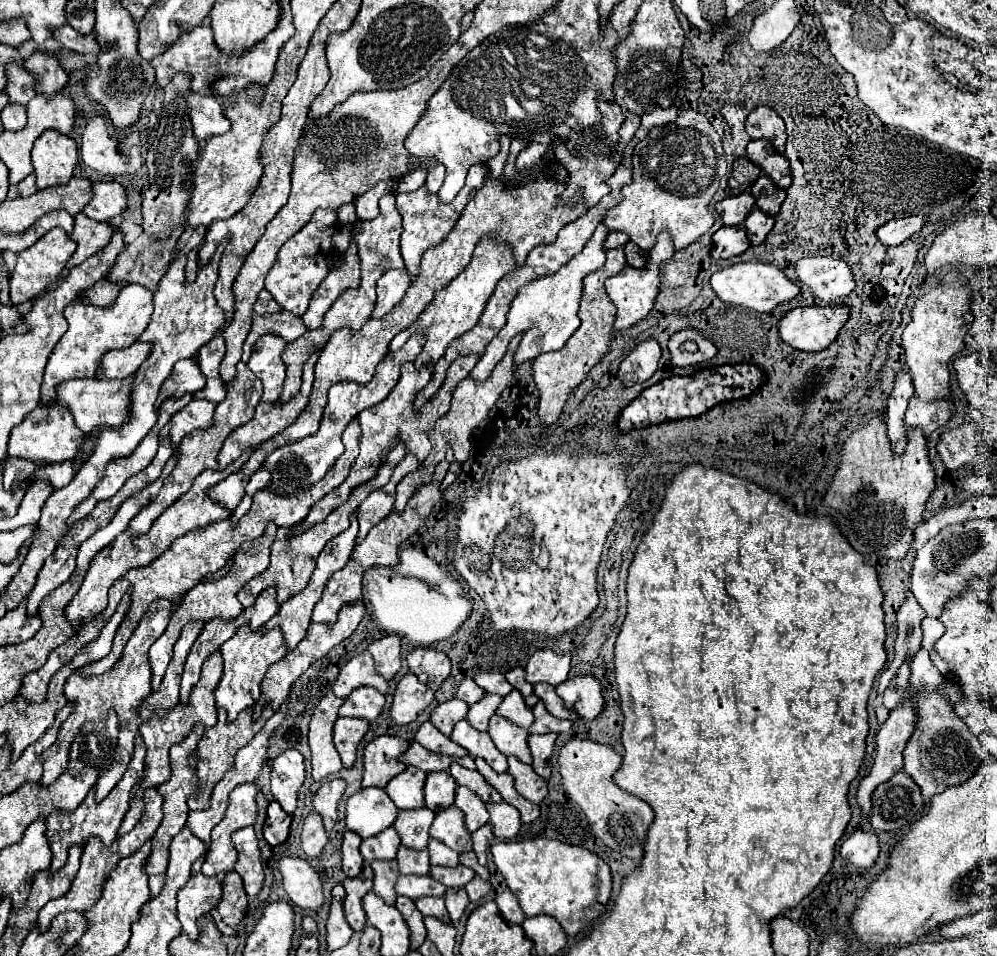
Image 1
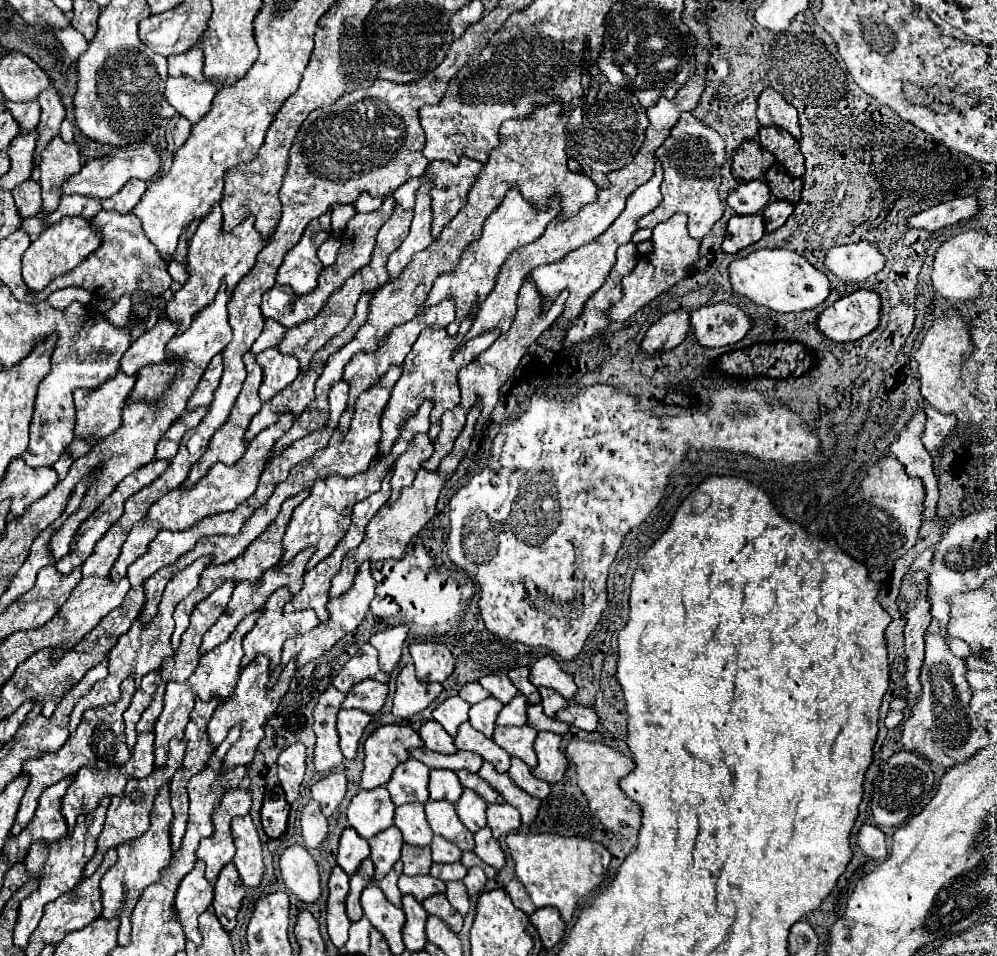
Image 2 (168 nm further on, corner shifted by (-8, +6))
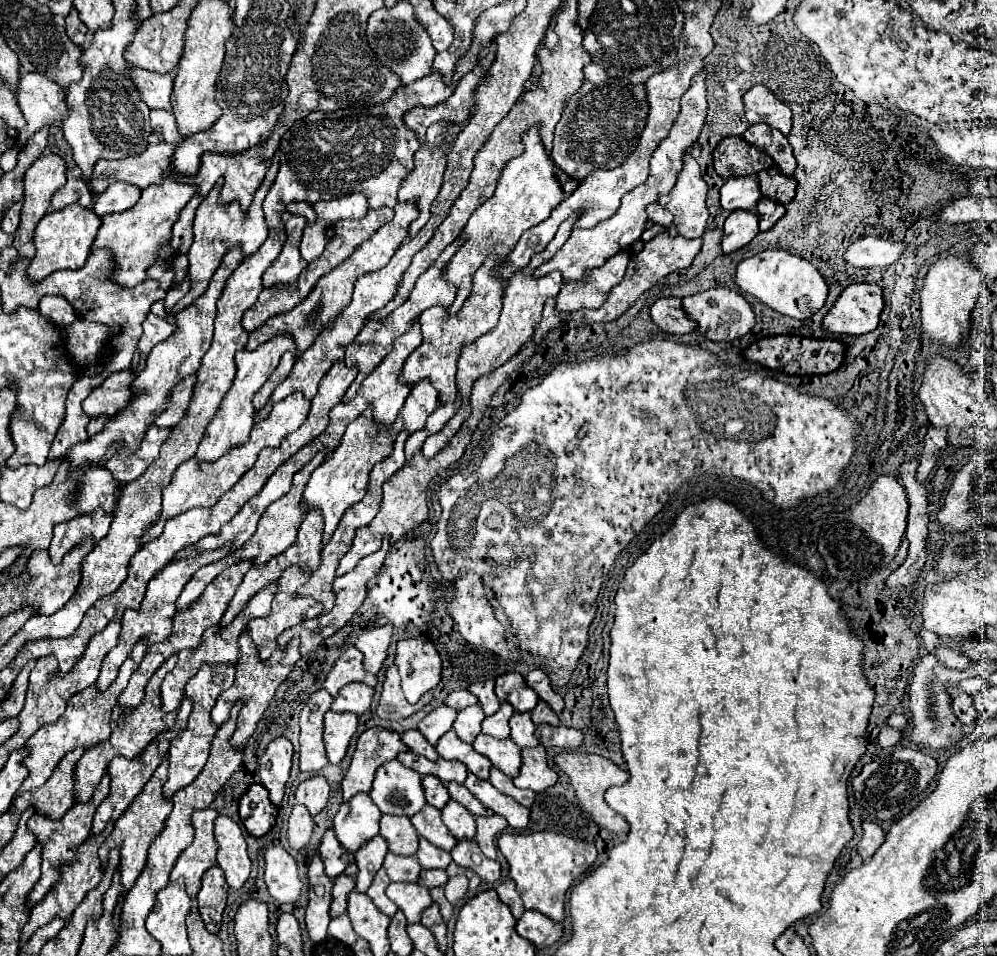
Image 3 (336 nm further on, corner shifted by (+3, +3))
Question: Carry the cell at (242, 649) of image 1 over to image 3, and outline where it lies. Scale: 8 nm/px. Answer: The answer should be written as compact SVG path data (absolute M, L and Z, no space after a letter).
M288 568L286 572L282 572L280 574L280 580L278 580L278 592L276 592L276 596L274 596L274 600L272 600L272 610L270 610L270 614L268 616L264 616L264 618L254 618L254 620L250 620L250 624L246 626L246 632L250 634L250 638L254 640L254 644L256 644L256 650L258 650L258 656L260 656L260 660L268 660L270 656L272 656L272 652L276 650L276 636L282 632L282 630L286 630L286 628L292 628L292 626L296 626L296 624L300 624L300 622L304 622L304 620L310 620L310 618L314 618L314 616L318 616L320 612L322 612L322 604L318 604L318 602L314 602L314 600L310 600L310 598L304 598L304 596L298 596L296 592L298 592L298 588L304 584L308 580L308 576L298 576L298 572L294 572L294 568Z

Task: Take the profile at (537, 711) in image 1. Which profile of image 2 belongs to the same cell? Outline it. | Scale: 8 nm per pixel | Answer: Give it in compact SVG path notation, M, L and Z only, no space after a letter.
M541 703L533 705L527 709L527 723L529 727L533 727L535 731L551 731L557 735L567 735L569 733L569 725L567 723L559 723L557 719L551 719L543 713Z

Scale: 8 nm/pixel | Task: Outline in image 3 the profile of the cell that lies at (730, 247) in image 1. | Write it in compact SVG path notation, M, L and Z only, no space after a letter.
M738 210L726 218L724 236L722 236L722 252L730 254L748 242L754 240L758 234L758 216L754 210Z

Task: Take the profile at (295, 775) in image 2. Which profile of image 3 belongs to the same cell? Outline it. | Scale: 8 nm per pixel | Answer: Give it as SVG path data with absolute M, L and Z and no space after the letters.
M286 738L274 740L260 758L260 778L270 792L270 802L278 806L284 798L284 786L292 768L292 744Z

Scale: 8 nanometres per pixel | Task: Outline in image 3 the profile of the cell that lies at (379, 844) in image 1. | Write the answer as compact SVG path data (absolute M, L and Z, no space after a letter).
M380 834L374 836L370 842L366 842L362 848L358 848L358 852L354 854L358 864L358 878L356 878L358 892L366 892L372 886L374 876L382 868L386 854L388 854L388 846Z

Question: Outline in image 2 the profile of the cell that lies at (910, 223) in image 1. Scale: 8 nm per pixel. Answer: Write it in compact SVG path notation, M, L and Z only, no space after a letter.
M977 197L953 199L953 201L939 203L937 207L931 207L923 213L917 213L915 217L909 219L907 225L927 229L927 231L937 231L937 229L949 227L957 221L963 221L963 219L969 219L969 217L977 215L979 209L981 209L981 205L979 205Z

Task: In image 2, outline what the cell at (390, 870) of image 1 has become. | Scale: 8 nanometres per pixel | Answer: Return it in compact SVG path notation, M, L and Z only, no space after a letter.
M397 861L397 863L393 865L393 869L387 873L387 877L383 877L383 879L377 883L377 885L383 889L383 893L387 895L387 899L389 899L395 907L401 907L401 899L403 899L399 887L397 887L397 879L399 879L401 873L403 873L403 865L401 865L401 861Z

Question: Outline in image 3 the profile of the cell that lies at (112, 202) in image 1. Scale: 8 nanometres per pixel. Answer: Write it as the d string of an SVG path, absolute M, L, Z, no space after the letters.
M110 184L102 196L94 200L92 210L102 218L112 212L124 212L132 208L140 198L140 188L134 188L132 184Z

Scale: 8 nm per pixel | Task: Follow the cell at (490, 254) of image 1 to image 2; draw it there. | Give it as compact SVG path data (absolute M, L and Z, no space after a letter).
M511 187L505 195L505 199L501 201L501 205L485 219L483 223L483 233L477 241L473 241L465 253L461 253L459 257L459 263L457 267L451 271L451 273L445 273L445 275L439 275L433 283L433 289L429 291L429 297L425 301L427 307L443 301L445 297L453 297L455 299L455 307L457 307L457 317L453 323L447 325L447 333L449 335L455 335L457 329L459 329L459 323L463 321L463 317L469 315L471 311L471 305L473 303L481 303L489 291L493 289L495 285L495 277L503 265L503 261L513 253L517 251L519 247L523 245L529 245L533 243L537 237L543 235L545 227L549 221L553 221L557 217L557 213L561 211L561 205L559 205L559 197L553 195L549 201L547 201L547 209L545 211L539 211L535 209L529 201L525 201L525 197L521 195L521 191L517 187Z

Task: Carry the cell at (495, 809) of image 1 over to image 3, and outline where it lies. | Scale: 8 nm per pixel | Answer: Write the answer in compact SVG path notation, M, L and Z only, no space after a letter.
M476 816L476 826L478 826L478 832L476 832L476 842L480 844L484 856L496 860L496 838L508 828L506 820L502 816Z

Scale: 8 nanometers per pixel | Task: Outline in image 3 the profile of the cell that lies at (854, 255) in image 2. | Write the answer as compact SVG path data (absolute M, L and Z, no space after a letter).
M866 236L856 240L844 250L844 262L854 268L872 268L872 266L890 266L898 260L904 244L882 240L876 236Z

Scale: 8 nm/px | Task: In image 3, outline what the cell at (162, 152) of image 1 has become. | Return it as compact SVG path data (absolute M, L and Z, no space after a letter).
M194 196L186 204L186 208L180 212L180 218L172 228L172 240L170 240L172 254L186 254L188 252L188 248L193 242L194 212L196 212L200 200L202 200L200 196Z

